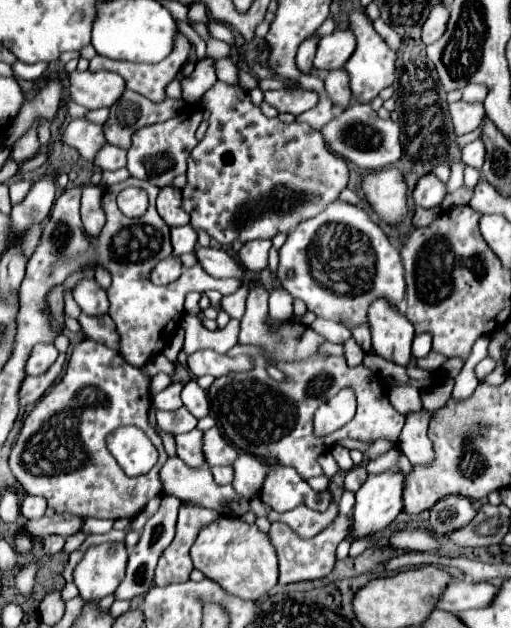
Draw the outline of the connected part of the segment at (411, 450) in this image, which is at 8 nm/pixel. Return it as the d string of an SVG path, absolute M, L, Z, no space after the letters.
M425 408L407 414L407 422L399 436L399 448L411 460L411 464L429 466L433 462L435 452L427 436L427 426L429 426L429 412Z

